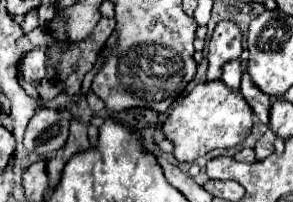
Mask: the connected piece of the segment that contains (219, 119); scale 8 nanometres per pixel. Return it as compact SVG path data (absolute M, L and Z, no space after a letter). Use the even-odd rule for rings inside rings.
M206 81L206 83L198 83L182 101L178 107L172 109L172 113L168 115L166 123L164 123L164 135L174 143L174 157L178 161L194 161L202 155L206 155L208 151L212 149L218 149L218 147L234 147L234 145L240 145L248 135L250 135L250 129L252 129L252 123L254 123L254 113L252 113L252 107L246 105L246 99L242 97L230 97L232 91L238 91L238 89L230 89L224 85L224 81Z

